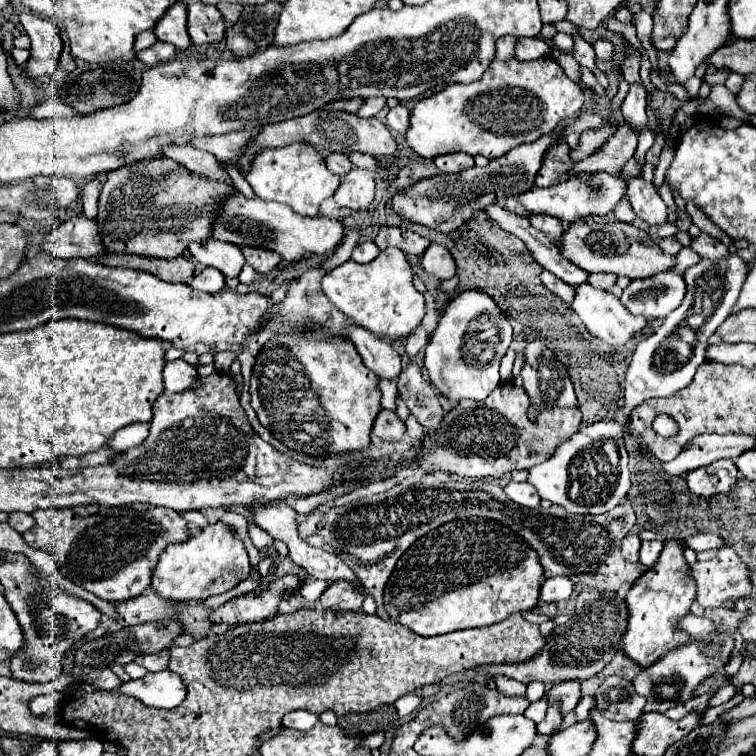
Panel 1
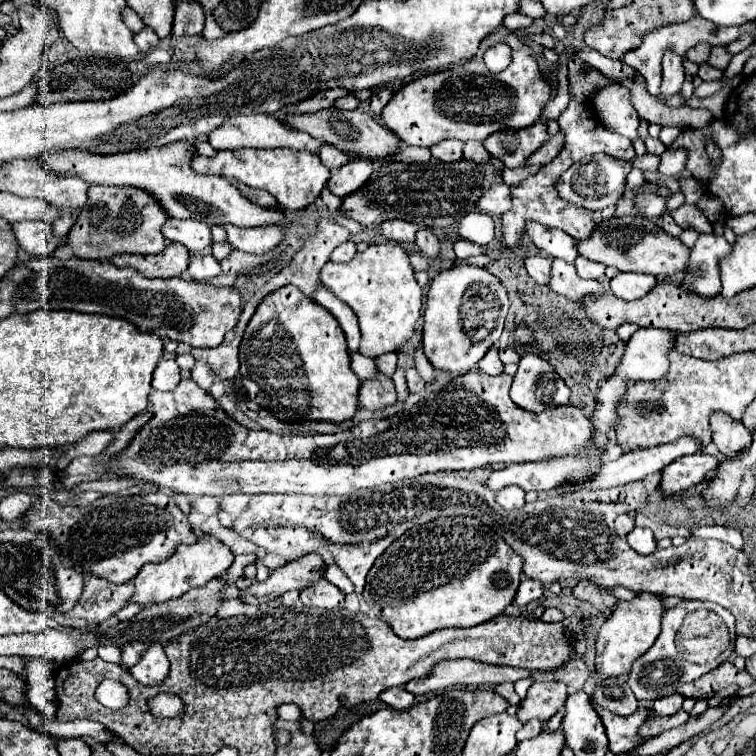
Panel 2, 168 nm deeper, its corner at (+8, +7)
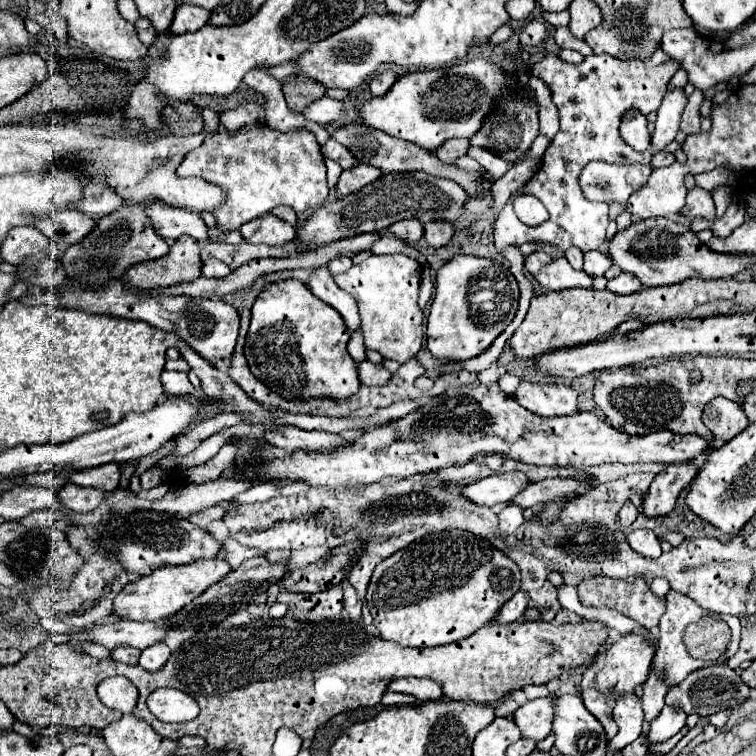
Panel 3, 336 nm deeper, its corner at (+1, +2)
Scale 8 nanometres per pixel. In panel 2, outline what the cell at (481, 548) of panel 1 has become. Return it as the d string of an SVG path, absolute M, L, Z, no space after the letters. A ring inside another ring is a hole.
M438 518L416 530L404 532L384 554L376 560L366 576L364 600L380 608L380 618L388 622L398 638L414 640L428 636L442 628L470 628L478 626L492 616L500 616L520 584L522 560L516 556L500 536L496 536L478 518Z

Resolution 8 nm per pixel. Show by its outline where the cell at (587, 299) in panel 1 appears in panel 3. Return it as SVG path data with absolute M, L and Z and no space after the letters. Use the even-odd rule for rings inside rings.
M565 257L553 261L551 265L543 267L535 279L547 289L547 291L563 291L571 287L593 287L593 279L577 269L571 269L571 265L565 261Z

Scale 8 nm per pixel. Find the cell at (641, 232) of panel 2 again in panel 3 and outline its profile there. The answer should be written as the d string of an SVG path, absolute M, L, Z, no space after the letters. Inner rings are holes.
M665 217L643 219L639 223L629 225L609 241L609 253L613 263L627 273L639 277L645 287L661 287L681 283L685 279L721 279L733 277L741 271L755 269L755 257L731 257L723 253L711 251L705 243L697 239L697 235L681 223L675 223Z

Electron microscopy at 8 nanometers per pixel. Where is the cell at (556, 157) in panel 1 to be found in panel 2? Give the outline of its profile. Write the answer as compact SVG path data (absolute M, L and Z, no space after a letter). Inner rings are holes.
M536 122L520 130L500 130L490 134L482 144L484 148L498 158L506 168L518 168L526 164L526 158L538 150L548 140L546 122Z

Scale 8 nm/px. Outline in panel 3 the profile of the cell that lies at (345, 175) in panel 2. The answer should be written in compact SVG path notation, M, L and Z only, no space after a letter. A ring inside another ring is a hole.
M365 163L355 165L355 167L341 173L339 183L337 183L339 195L343 197L343 195L349 195L349 193L355 193L363 185L373 183L379 175L381 175L381 169L377 169L377 167L371 167L371 165L365 165Z

